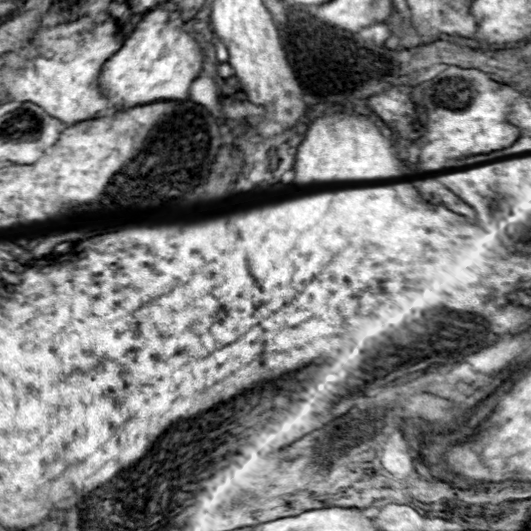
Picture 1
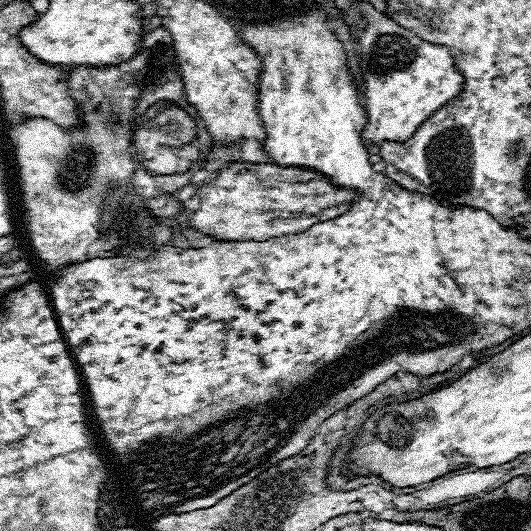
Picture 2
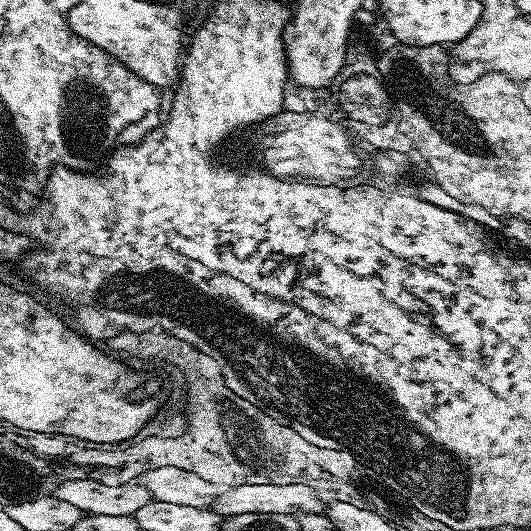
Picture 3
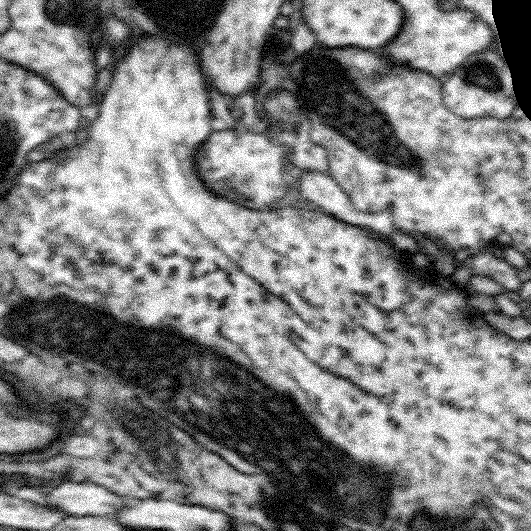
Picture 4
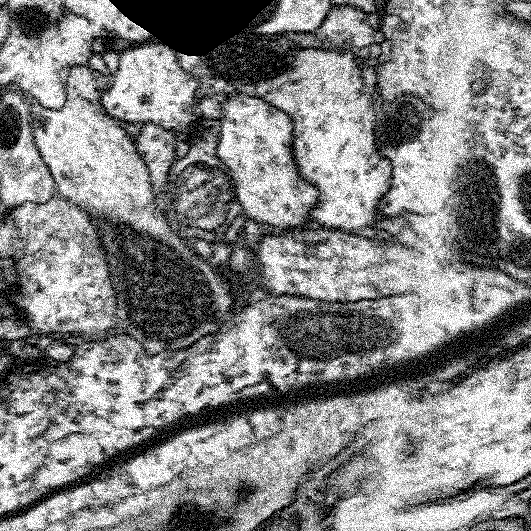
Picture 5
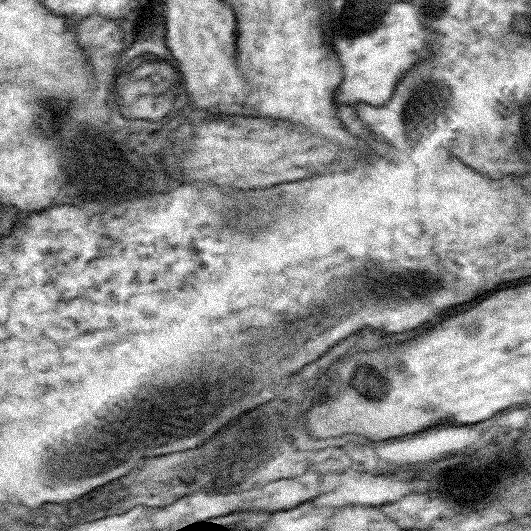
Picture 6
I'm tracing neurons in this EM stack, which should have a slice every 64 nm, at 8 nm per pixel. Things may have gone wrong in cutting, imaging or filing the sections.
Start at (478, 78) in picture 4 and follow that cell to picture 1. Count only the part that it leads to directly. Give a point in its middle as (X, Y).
(17, 133)

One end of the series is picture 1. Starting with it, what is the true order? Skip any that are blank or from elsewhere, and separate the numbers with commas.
1, 4, 3, 2, 6, 5

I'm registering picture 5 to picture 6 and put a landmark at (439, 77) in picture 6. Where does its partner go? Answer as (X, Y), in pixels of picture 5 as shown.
(479, 157)

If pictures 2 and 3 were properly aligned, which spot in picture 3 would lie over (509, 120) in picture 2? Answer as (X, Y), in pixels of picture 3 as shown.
(19, 53)

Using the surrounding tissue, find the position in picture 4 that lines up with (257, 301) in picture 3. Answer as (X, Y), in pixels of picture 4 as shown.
(184, 319)

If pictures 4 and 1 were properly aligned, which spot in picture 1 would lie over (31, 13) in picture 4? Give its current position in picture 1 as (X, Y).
(481, 106)

